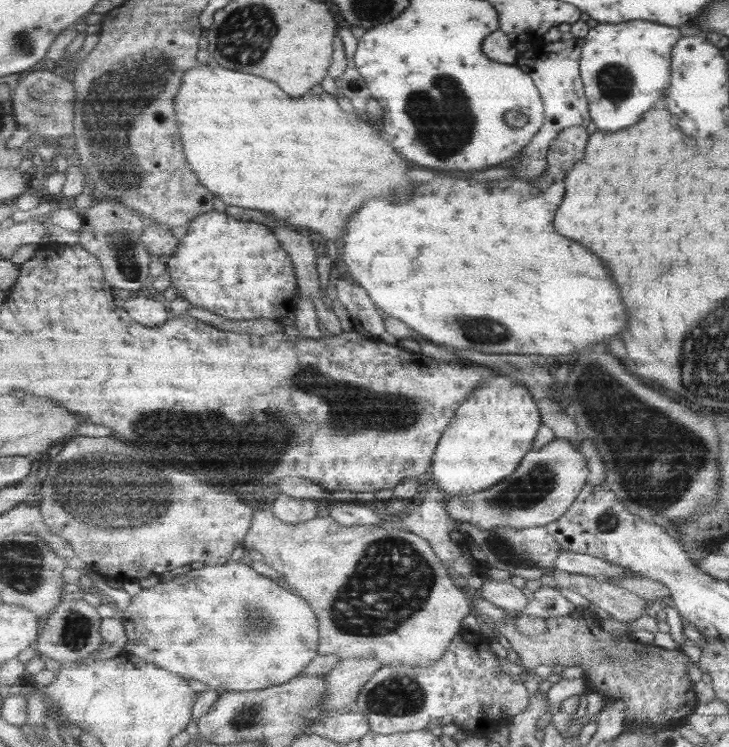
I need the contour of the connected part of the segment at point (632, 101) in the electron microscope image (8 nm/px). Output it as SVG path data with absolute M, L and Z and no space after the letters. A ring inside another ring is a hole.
M640 19L614 24L591 24L581 47L580 71L585 85L585 95L588 97L590 116L597 130L618 132L622 128L636 124L646 110L664 106L664 96L670 86L672 49L681 35L678 29L678 27Z

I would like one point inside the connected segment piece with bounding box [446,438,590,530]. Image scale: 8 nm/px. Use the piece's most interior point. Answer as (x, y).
(541, 492)

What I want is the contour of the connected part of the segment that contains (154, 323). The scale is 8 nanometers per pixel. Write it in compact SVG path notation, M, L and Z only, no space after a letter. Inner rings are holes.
M137 296L127 300L128 306L124 311L132 314L133 320L138 320L140 324L148 325L151 328L163 326L171 318L172 312L162 300L154 300L151 296Z

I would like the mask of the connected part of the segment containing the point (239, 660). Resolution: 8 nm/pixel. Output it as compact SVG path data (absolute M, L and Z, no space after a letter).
M226 562L222 564L210 566L205 565L201 569L192 569L189 573L176 575L172 582L162 582L154 588L145 588L134 596L132 604L121 618L124 621L127 634L129 636L128 646L125 651L132 652L132 655L138 656L151 664L156 664L161 668L169 669L171 672L177 673L179 676L194 679L205 683L210 689L217 691L220 696L226 692L240 691L262 691L280 684L290 683L292 678L300 676L302 670L306 670L310 666L310 662L320 654L320 622L316 612L312 610L312 606L308 604L305 597L295 593L290 588L282 588L282 584L274 582L272 578L256 572L249 564L242 562Z

